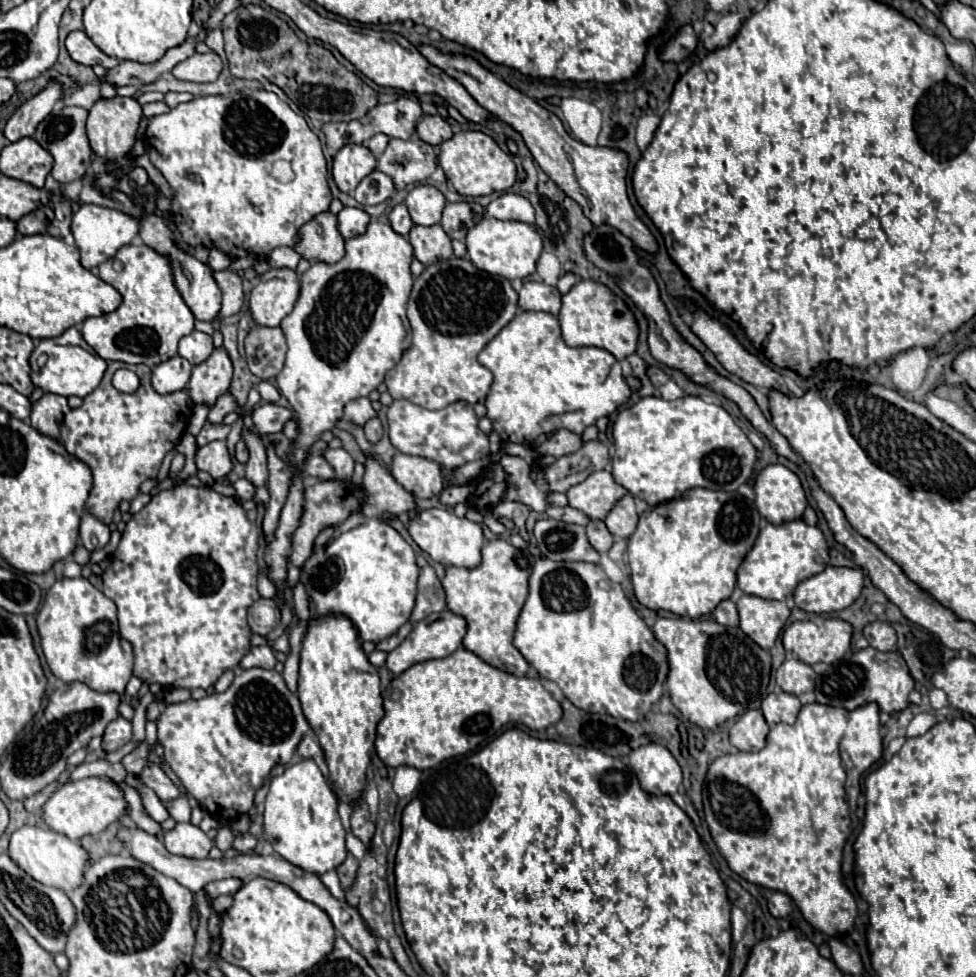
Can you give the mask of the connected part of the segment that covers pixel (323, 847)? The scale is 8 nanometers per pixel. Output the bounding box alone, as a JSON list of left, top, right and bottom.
[264,760,346,876]

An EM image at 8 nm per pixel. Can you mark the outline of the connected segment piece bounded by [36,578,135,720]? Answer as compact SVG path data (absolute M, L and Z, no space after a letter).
M62 578L50 590L46 590L44 602L36 616L36 626L40 634L42 652L46 656L46 664L50 672L62 682L84 682L96 692L116 692L120 694L120 715L128 720L134 716L134 708L126 704L124 686L132 678L132 648L128 642L120 638L118 622L116 622L116 606L110 598L106 598L96 586L92 586L86 578Z

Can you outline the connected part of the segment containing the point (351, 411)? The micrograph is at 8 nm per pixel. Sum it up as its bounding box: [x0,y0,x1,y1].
[342,398,376,426]

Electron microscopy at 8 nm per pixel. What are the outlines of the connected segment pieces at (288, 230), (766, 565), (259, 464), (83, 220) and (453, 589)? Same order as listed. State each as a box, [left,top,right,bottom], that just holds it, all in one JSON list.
[[146,90,332,258],[738,520,828,600],[242,428,268,504],[71,204,138,270],[442,538,532,676]]

